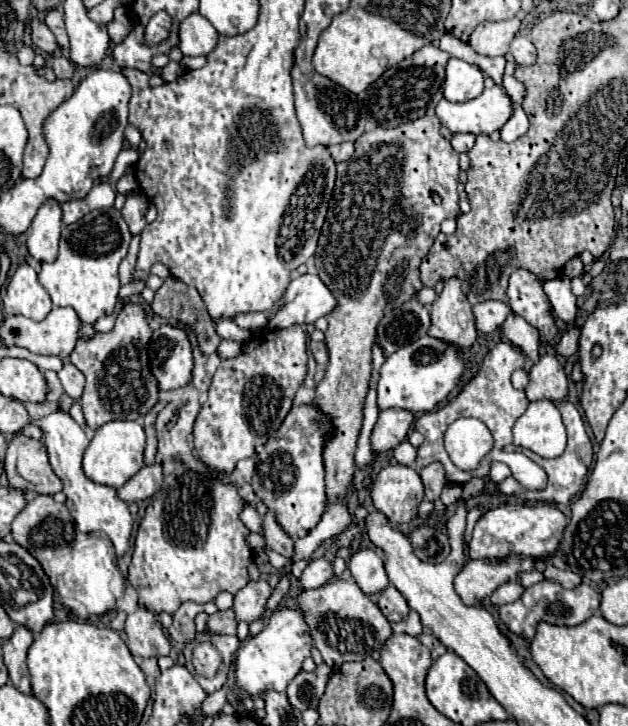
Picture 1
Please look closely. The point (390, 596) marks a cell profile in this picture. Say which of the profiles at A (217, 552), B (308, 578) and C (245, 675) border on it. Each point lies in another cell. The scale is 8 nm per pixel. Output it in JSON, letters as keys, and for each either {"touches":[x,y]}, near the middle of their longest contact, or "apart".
{"A":"apart","B":"apart","C":"apart"}

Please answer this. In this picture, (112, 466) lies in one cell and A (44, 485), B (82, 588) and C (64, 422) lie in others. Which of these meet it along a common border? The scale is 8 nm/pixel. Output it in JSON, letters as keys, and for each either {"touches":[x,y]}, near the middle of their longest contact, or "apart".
{"A":"apart","B":"apart","C":{"touches":[87,475]}}

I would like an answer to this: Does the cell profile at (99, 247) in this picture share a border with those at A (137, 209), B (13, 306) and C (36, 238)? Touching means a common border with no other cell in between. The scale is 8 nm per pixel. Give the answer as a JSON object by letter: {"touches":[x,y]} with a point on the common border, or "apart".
{"A":{"touches":[126,223]},"B":{"touches":[45,289]},"C":{"touches":[58,248]}}

